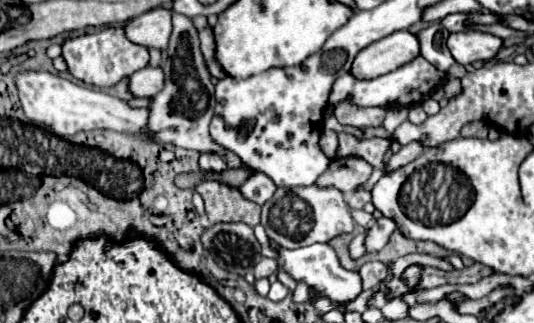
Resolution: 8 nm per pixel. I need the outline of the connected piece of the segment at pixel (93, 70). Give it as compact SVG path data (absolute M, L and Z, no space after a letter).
M108 27L98 33L68 39L62 45L62 57L68 63L68 71L76 79L84 81L86 85L94 85L94 87L112 87L120 79L130 77L132 73L148 65L148 49L130 43L124 37L124 29L120 27Z

